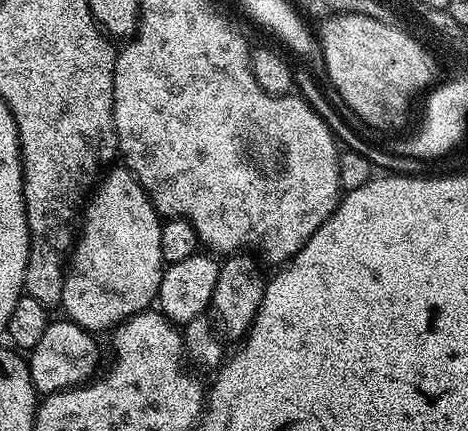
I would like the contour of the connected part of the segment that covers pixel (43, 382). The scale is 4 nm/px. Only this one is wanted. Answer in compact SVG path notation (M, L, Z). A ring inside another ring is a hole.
M52 319L37 346L29 350L27 365L36 393L64 392L67 388L78 388L80 384L88 383L100 371L99 344L95 340L98 339L92 333L69 319Z

